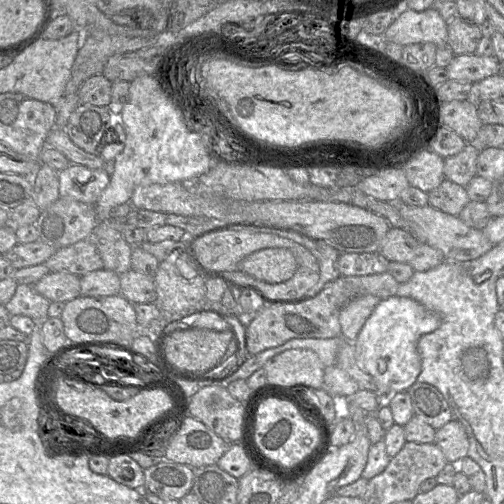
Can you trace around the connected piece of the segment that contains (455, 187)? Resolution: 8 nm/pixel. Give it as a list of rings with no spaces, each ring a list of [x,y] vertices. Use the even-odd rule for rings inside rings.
[[[448,179],[428,193],[431,207],[452,216],[458,216],[464,206],[470,202],[465,187]]]

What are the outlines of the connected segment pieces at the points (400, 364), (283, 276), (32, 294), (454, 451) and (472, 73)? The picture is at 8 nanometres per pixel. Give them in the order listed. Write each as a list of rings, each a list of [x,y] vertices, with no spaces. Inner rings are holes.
[[[395,295],[380,300],[353,342],[357,366],[375,380],[377,389],[374,393],[390,397],[394,393],[406,392],[417,382],[421,372],[418,340],[439,326],[439,316],[411,298]]]
[[[264,248],[244,257],[238,270],[258,280],[276,284],[290,279],[296,269],[296,259],[289,249]]]
[[[18,284],[13,297],[4,306],[10,316],[28,316],[35,325],[41,325],[48,318],[50,303],[47,298],[34,290],[33,285]]]
[[[451,420],[436,430],[434,443],[441,449],[448,463],[458,464],[466,457],[469,441],[461,423]]]
[[[476,54],[455,55],[446,67],[448,78],[461,82],[477,82],[497,74],[498,59]]]

